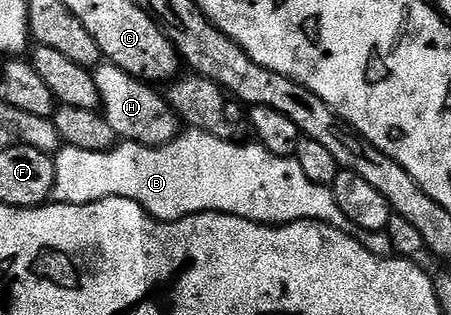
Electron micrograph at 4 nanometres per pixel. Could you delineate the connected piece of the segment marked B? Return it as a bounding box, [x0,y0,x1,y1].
[51,129,394,259]

